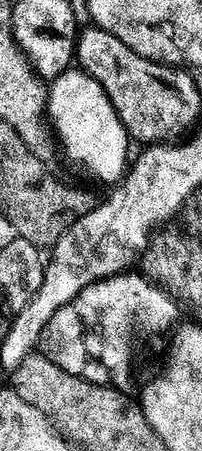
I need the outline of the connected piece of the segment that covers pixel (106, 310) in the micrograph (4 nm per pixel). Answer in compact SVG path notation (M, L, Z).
M122 272L115 277L88 286L76 301L76 307L83 323L89 329L98 329L102 336L105 350L100 362L103 369L109 372L113 387L124 394L130 393L132 388L132 366L138 348L144 347L146 342L156 342L164 335L167 337L179 323L181 310L179 303L167 291L160 289L145 275L138 272L137 274L128 273Z

